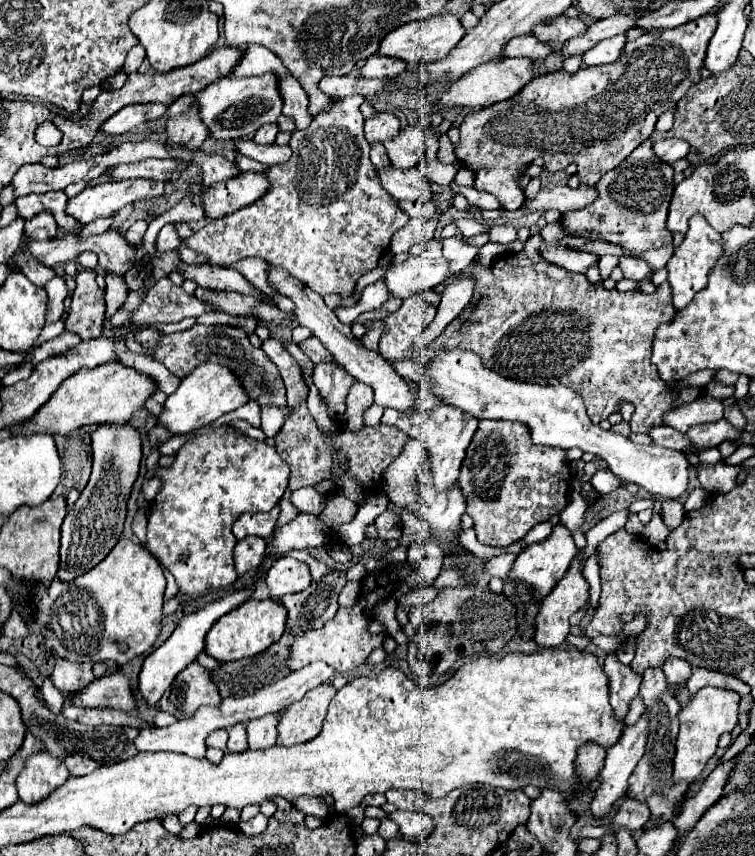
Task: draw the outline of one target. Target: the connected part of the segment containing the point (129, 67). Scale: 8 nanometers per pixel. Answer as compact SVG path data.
M137 44L137 46L133 46L131 50L128 52L127 57L125 59L125 72L137 72L137 68L139 68L146 58L146 51L141 44Z

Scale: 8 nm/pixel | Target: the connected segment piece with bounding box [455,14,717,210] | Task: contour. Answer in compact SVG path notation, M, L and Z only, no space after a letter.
M715 14L701 16L699 20L691 20L677 28L657 28L627 42L619 60L611 64L581 68L577 74L557 70L532 80L513 98L465 116L459 126L459 144L455 144L457 160L475 172L475 188L495 194L505 210L517 210L523 206L525 198L519 178L535 158L545 158L545 168L549 172L563 170L567 164L575 162L579 168L579 180L583 184L597 184L605 172L617 168L639 144L643 144L651 136L657 118L675 108L687 90L701 80L707 44L715 34L715 28Z

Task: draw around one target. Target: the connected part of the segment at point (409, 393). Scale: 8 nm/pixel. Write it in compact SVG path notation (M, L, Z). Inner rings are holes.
M271 266L269 282L277 288L279 294L285 294L285 296L289 296L295 302L295 314L297 314L301 326L307 326L313 332L313 336L317 336L321 340L321 344L331 352L331 356L341 366L345 366L347 372L355 380L359 380L359 382L363 382L363 384L367 384L367 386L371 386L375 390L375 404L385 406L385 408L395 408L399 412L415 412L417 410L417 406L415 406L417 392L405 382L403 376L399 376L395 372L395 368L391 366L391 362L387 362L379 352L367 350L359 342L359 338L355 338L351 334L351 326L349 324L343 324L335 316L335 312L325 304L325 300L323 300L321 294L317 294L317 292L309 290L307 286L299 284L299 280L295 280L287 270L275 268L275 266Z

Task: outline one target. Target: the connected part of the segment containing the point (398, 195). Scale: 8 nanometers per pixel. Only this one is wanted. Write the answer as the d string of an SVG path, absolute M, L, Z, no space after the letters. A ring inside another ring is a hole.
M413 166L409 170L397 170L397 168L385 168L379 170L379 180L383 188L395 198L395 200L433 200L431 184L425 180L423 172Z

